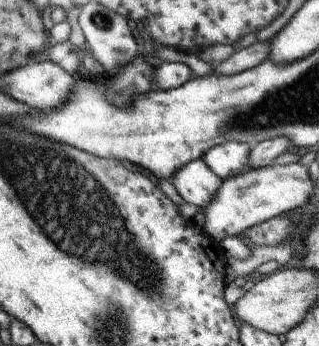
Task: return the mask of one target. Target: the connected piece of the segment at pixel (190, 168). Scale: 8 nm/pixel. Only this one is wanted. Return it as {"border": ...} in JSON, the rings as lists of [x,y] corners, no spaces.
{"border":[[[202,158],[185,164],[169,180],[185,202],[201,208],[210,203],[222,184],[222,179],[205,165]]]}

